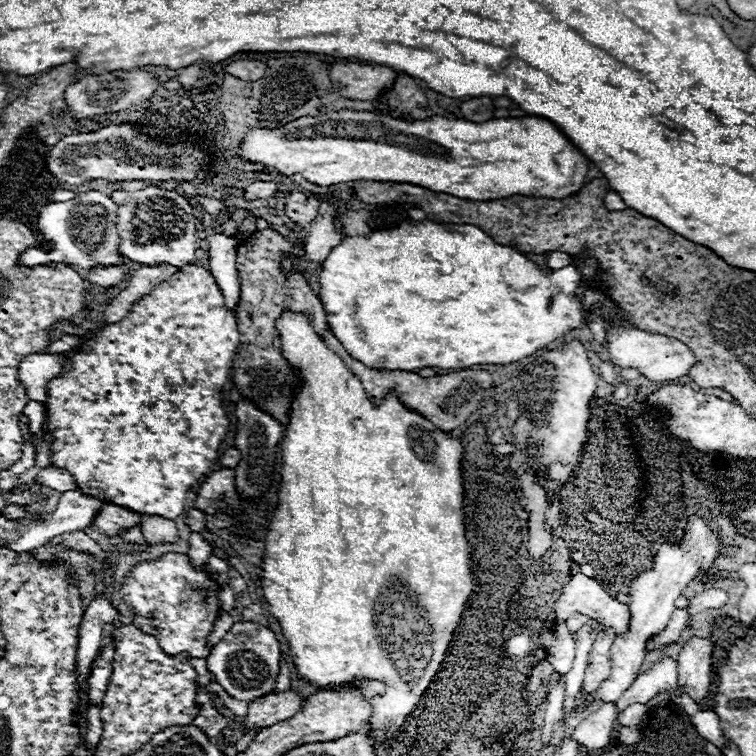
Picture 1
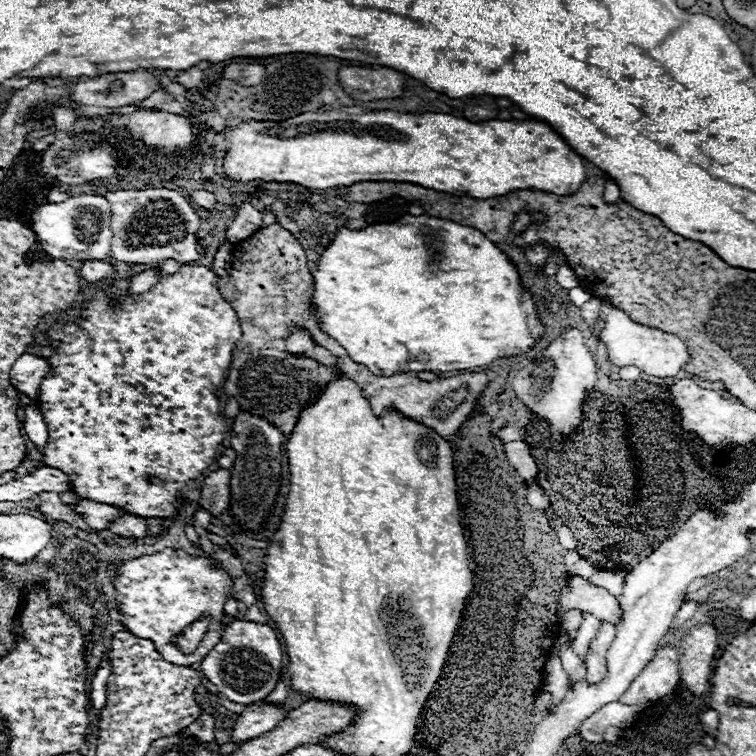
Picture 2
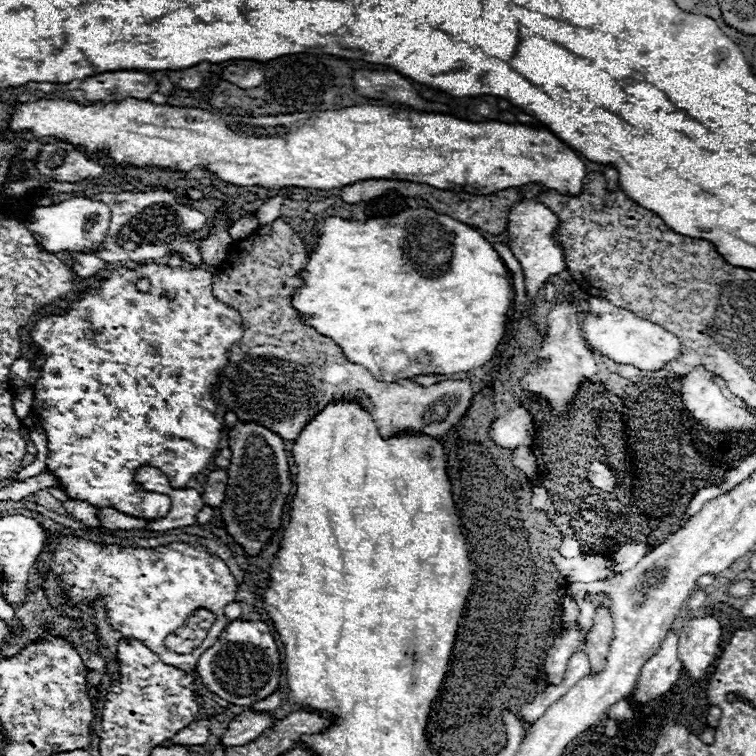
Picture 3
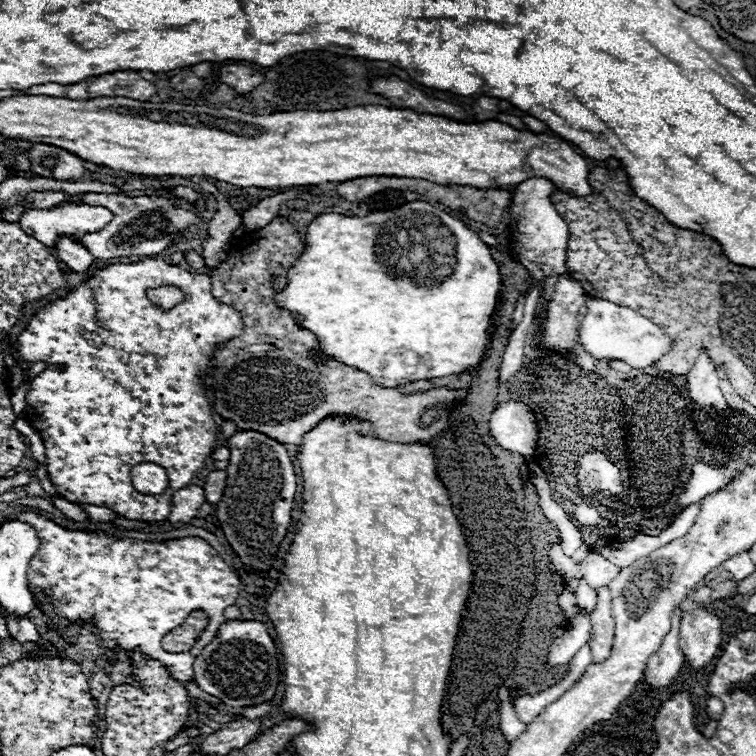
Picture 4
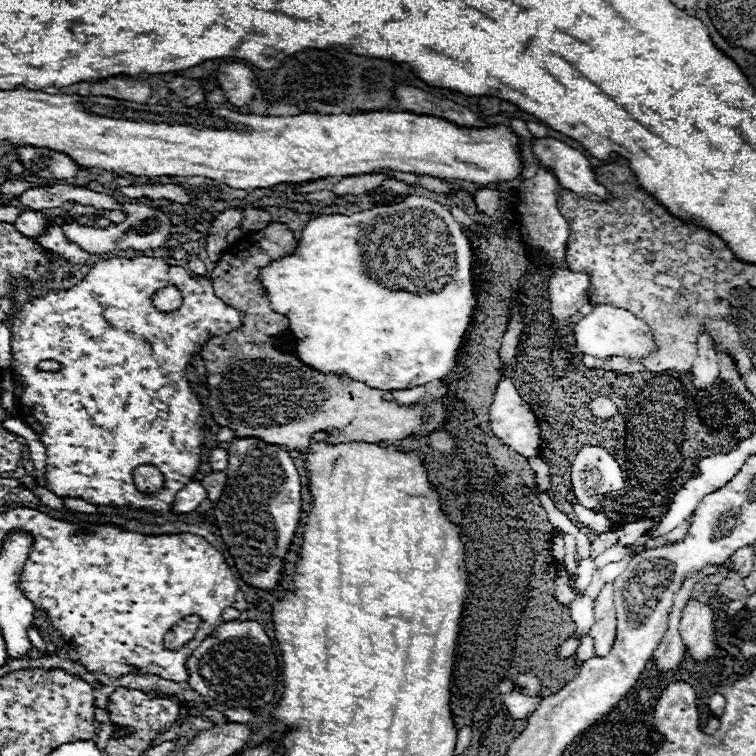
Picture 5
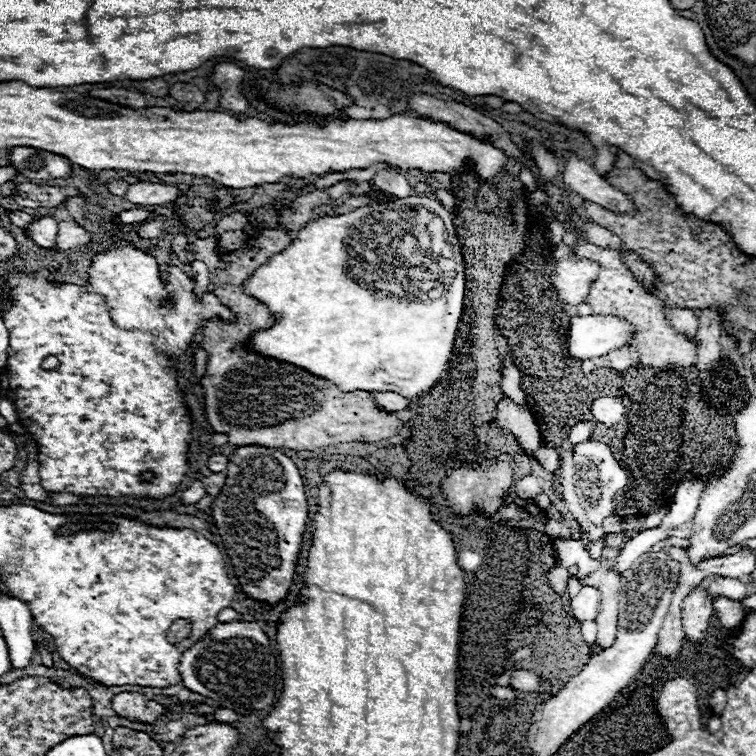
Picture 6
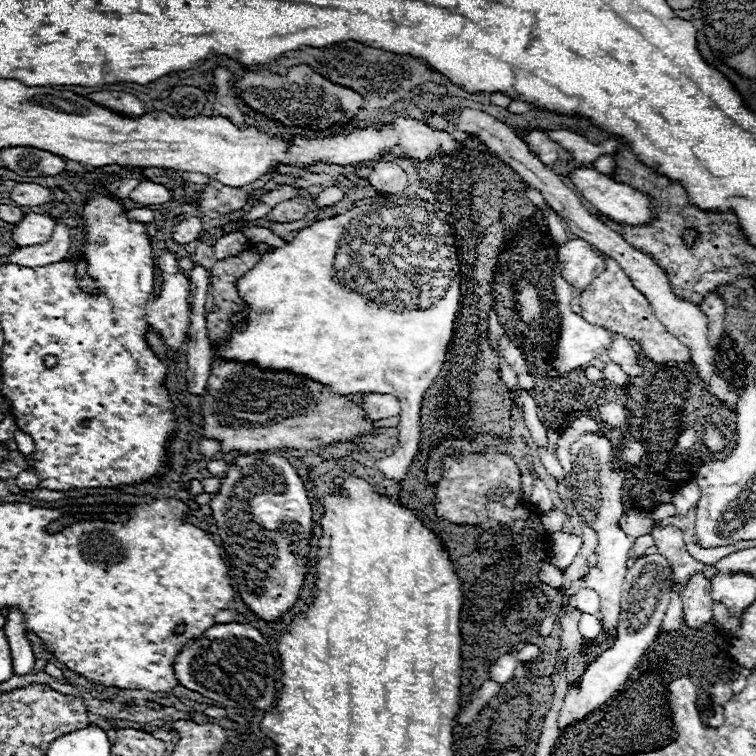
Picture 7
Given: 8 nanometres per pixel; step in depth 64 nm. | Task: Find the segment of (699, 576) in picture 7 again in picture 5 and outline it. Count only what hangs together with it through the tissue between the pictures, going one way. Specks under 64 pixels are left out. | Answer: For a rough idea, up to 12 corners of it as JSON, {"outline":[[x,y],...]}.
{"outline":[[690,598],[680,634],[694,660],[714,654],[714,610]]}

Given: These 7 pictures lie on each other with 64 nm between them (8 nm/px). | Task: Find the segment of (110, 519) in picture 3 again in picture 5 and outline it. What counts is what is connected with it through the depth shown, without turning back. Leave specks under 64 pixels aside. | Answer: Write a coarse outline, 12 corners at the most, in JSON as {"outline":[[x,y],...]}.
{"outline":[[72,496],[62,498],[66,508],[76,512],[94,514],[98,512],[94,504],[72,498]]}

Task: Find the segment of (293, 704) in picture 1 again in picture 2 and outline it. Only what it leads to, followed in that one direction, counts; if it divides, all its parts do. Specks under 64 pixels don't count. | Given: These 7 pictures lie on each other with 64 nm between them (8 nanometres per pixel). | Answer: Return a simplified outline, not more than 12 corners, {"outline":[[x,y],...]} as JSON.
{"outline":[[248,704],[230,742],[248,742],[284,718],[282,706]]}

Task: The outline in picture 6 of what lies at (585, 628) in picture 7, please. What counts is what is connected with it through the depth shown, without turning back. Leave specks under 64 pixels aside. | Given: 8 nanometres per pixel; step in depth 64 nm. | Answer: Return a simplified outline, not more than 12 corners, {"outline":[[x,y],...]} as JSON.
{"outline":[[594,621],[581,623],[581,634],[590,646],[595,643],[597,626]]}

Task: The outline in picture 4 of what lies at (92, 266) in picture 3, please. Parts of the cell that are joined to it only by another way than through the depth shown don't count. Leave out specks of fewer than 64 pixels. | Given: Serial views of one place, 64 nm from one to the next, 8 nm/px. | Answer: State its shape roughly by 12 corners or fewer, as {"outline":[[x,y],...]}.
{"outline":[[60,236],[54,254],[72,270],[84,272],[94,256],[74,240]]}

